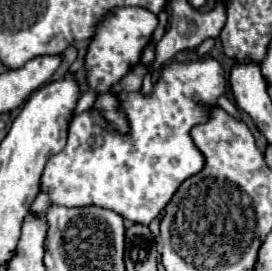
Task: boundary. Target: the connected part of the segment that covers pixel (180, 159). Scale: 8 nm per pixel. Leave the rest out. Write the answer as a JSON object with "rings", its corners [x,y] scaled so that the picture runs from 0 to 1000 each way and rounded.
{"rings":[[[783,214],[695,229],[695,236],[629,236],[599,251],[585,303],[563,325],[555,354],[518,354],[511,339],[445,339],[445,384],[452,413],[474,421],[482,494],[445,502],[401,458],[364,428],[349,406],[320,406],[305,421],[283,421],[261,443],[261,487],[246,502],[246,531],[217,568],[195,568],[165,613],[158,657],[151,657],[151,708],[114,753],[114,782],[143,804],[173,790],[173,775],[195,760],[379,760],[438,782],[460,812],[482,812],[496,827],[548,827],[563,804],[592,790],[592,775],[614,760],[658,679],[732,635],[746,620],[746,576],[702,531],[695,480],[761,443],[754,406],[739,406],[732,384],[798,384],[798,362],[827,347],[827,266],[813,236]]]}

